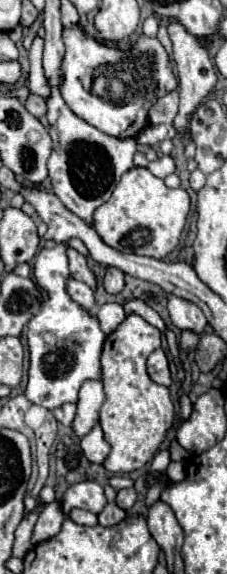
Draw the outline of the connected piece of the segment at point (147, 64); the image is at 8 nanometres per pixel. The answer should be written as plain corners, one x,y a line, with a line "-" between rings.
65,28
62,39
65,45
63,57
65,79
61,83
61,95
75,115
79,115
81,119
85,119
87,123
91,123
93,127
97,127
99,131
111,137
125,139
125,137
139,135
149,123
149,109
153,107
153,101
157,101
157,97
163,97
165,93
177,87
177,77
173,73
171,57
157,37
141,35
127,51
101,43
95,37
87,35
83,29

